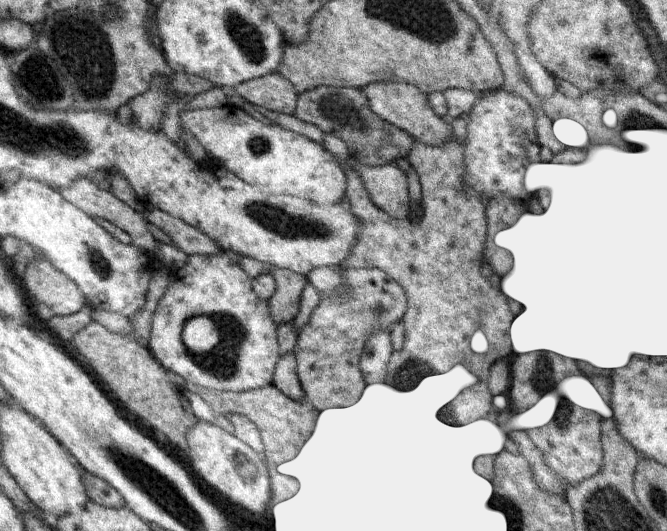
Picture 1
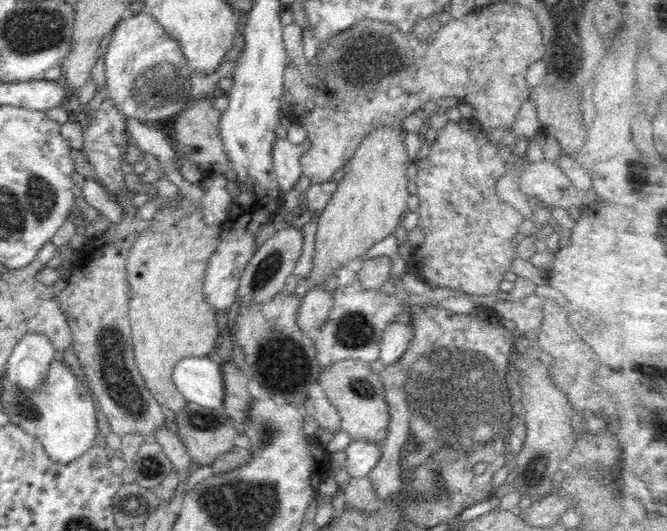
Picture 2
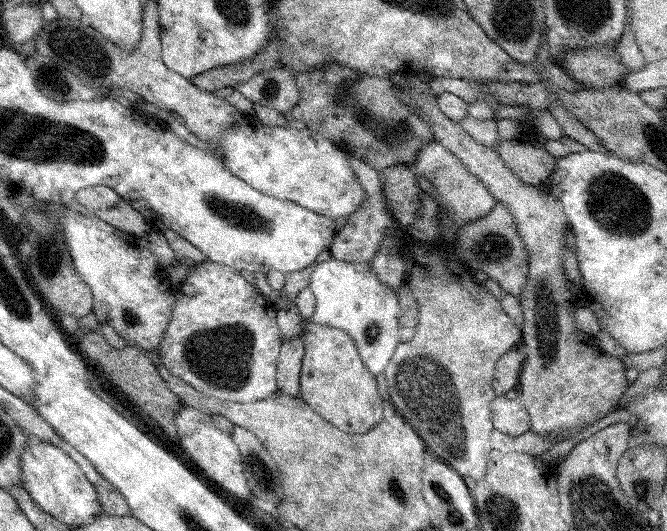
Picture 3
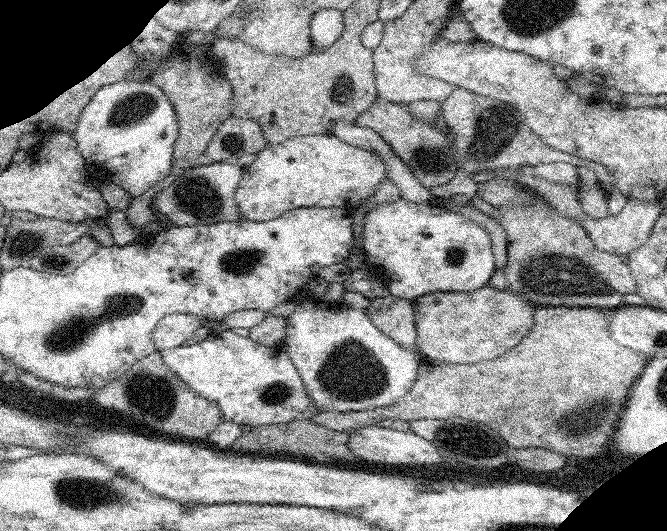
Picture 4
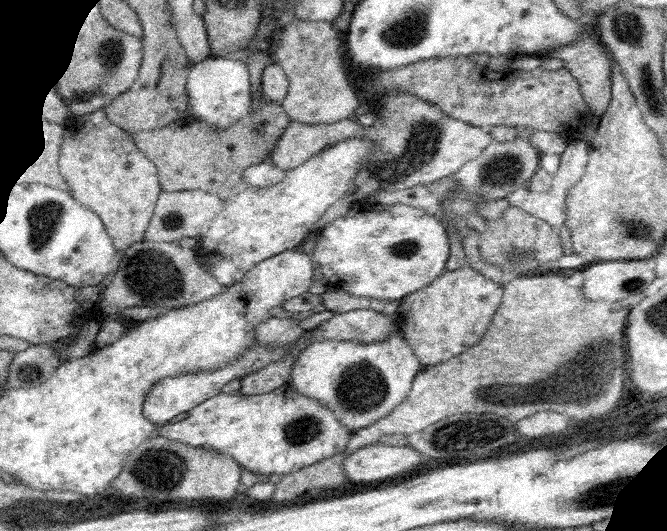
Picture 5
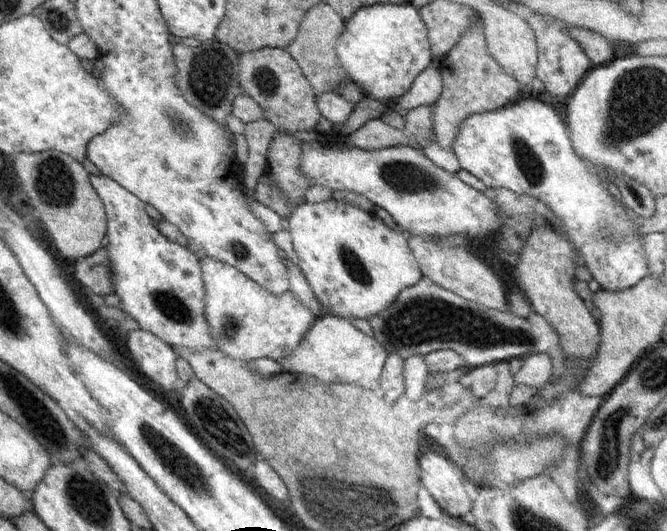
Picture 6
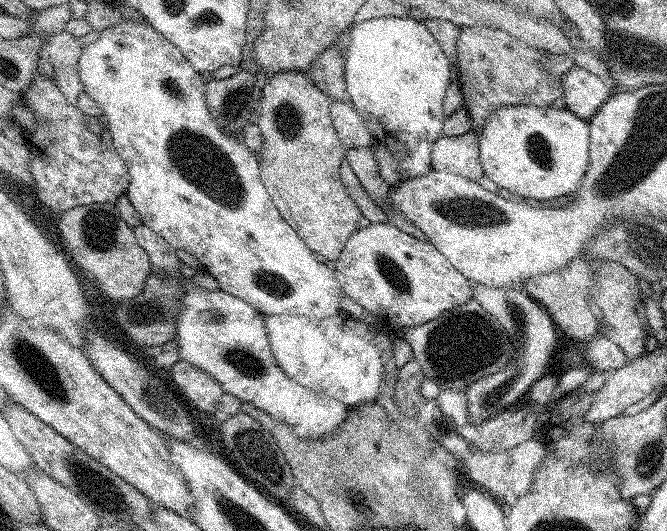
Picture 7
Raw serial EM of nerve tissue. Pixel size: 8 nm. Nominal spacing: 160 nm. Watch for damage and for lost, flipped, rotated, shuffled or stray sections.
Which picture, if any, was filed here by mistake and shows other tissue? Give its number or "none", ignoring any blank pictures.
2

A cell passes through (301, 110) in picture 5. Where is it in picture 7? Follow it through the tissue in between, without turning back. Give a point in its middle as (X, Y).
(496, 70)

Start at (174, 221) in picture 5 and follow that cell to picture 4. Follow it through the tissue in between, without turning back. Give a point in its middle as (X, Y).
(236, 138)

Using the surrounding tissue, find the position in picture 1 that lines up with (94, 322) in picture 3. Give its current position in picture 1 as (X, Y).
(91, 315)

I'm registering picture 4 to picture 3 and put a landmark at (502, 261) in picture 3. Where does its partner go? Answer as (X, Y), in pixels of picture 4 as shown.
(504, 128)

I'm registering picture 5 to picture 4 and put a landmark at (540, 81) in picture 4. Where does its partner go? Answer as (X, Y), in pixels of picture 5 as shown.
(442, 80)

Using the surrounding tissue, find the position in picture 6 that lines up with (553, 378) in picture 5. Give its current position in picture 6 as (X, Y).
(319, 478)

